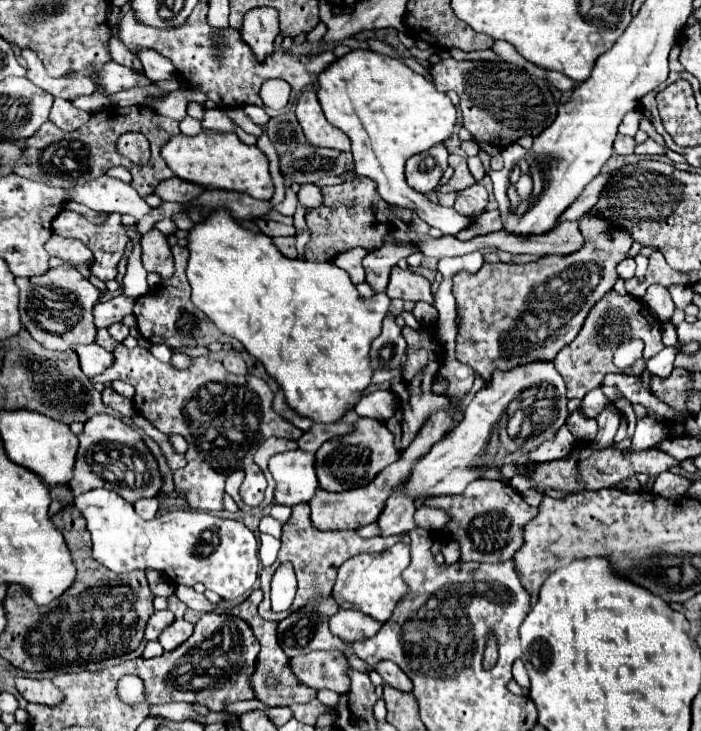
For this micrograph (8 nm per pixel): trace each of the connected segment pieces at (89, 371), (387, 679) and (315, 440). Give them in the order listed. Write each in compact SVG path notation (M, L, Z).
M96 342L94 344L78 344L74 346L78 358L80 358L80 366L82 366L82 372L92 378L96 374L102 374L106 368L112 366L112 360L114 356L110 352L106 352L102 346L98 346Z
M382 660L380 664L376 664L374 670L382 676L384 684L388 684L388 686L392 686L392 688L398 688L398 690L402 690L402 692L410 692L410 690L412 690L410 678L408 678L396 664L392 664L390 660Z
M346 422L312 424L312 428L298 438L298 448L304 450L304 452L312 452L314 454L326 440L330 440L332 436L346 434L350 428L352 428L352 424L346 424Z

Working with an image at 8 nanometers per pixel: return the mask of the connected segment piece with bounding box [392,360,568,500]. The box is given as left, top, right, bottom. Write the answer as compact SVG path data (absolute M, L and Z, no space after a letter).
M532 362L532 364L520 364L520 368L510 368L508 372L496 372L492 374L492 380L476 392L476 396L472 398L472 402L466 406L464 410L464 418L458 422L458 426L454 426L444 440L438 440L422 458L418 458L412 464L412 470L408 474L408 478L398 484L396 488L392 488L392 494L404 494L412 500L418 498L428 498L428 496L446 496L446 494L460 494L464 492L464 488L474 480L468 476L470 464L474 466L478 462L478 456L484 452L492 428L496 426L496 422L500 420L500 416L506 412L508 404L518 398L526 388L532 386L540 386L542 382L552 382L554 388L560 388L560 424L564 424L568 410L566 410L566 388L564 388L564 380L562 376L556 372L554 362Z

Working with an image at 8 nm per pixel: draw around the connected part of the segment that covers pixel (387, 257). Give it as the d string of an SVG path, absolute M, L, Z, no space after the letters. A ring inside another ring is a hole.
M384 244L382 248L378 248L376 252L370 252L364 258L362 266L366 270L366 282L374 288L376 294L386 290L392 266L396 266L400 258L408 258L414 252L416 248L408 244Z

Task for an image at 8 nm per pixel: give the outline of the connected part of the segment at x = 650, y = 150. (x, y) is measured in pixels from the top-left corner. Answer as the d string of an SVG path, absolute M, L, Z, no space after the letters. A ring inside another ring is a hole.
M648 138L646 142L642 142L642 144L636 144L634 152L636 152L636 154L664 154L662 146L656 144L656 142L650 140L650 138Z

